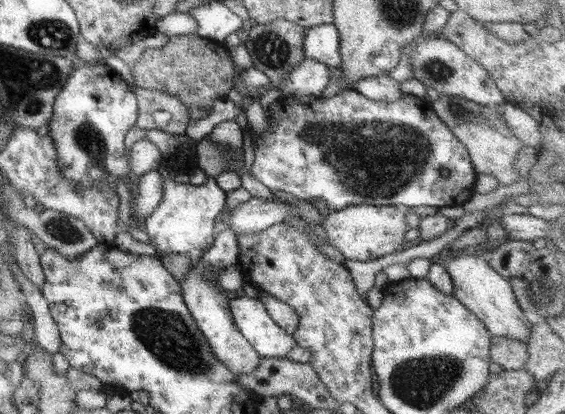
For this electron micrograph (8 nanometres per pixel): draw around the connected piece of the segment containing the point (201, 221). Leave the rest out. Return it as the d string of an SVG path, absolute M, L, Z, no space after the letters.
M164 157L160 164L158 172L162 177L162 194L161 202L157 204L155 210L151 212L151 216L145 219L145 229L147 236L151 241L151 245L155 248L158 255L163 254L193 254L208 249L213 245L218 228L215 226L215 219L217 214L221 212L225 206L226 193L218 186L215 179L208 176L206 182L201 186L194 186L193 184L177 184L175 177L177 172L172 168L172 163L169 163L169 157Z

